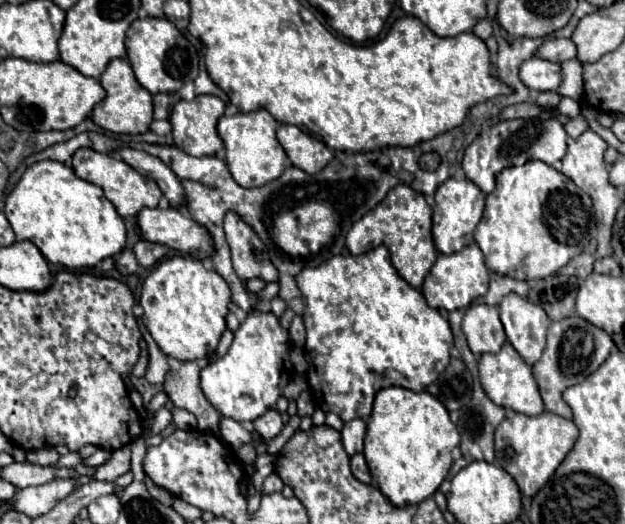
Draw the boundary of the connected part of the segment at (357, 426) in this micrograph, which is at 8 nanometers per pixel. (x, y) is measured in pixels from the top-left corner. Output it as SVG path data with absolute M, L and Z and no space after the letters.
M363 419L347 421L341 429L341 437L343 437L343 447L349 455L361 453L363 451L363 437L365 437L365 421Z

